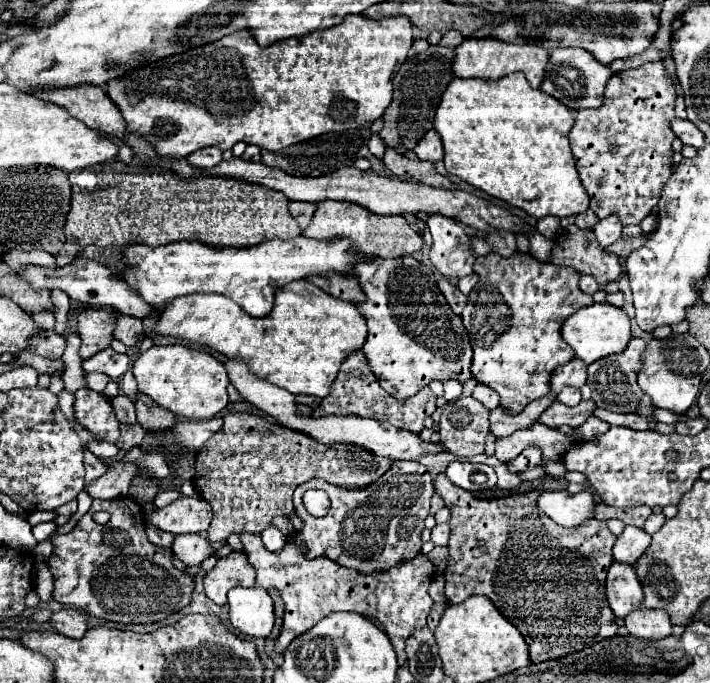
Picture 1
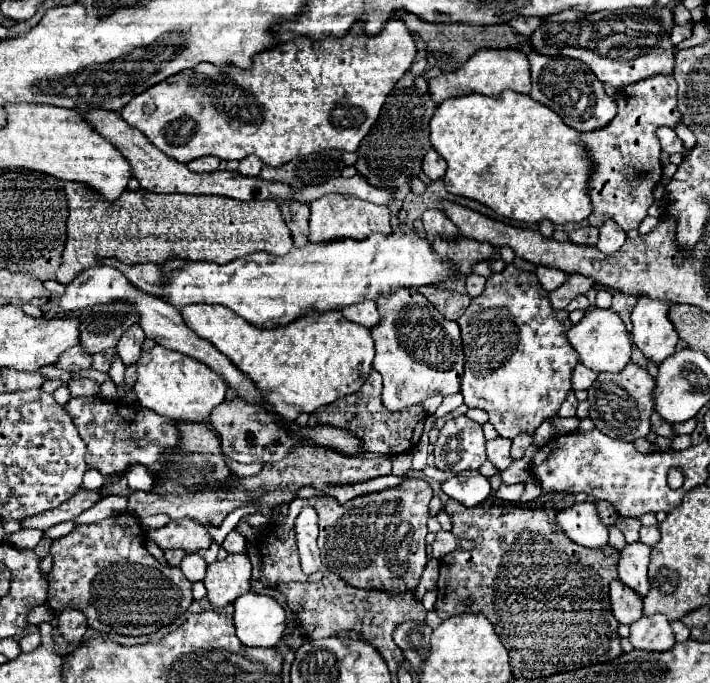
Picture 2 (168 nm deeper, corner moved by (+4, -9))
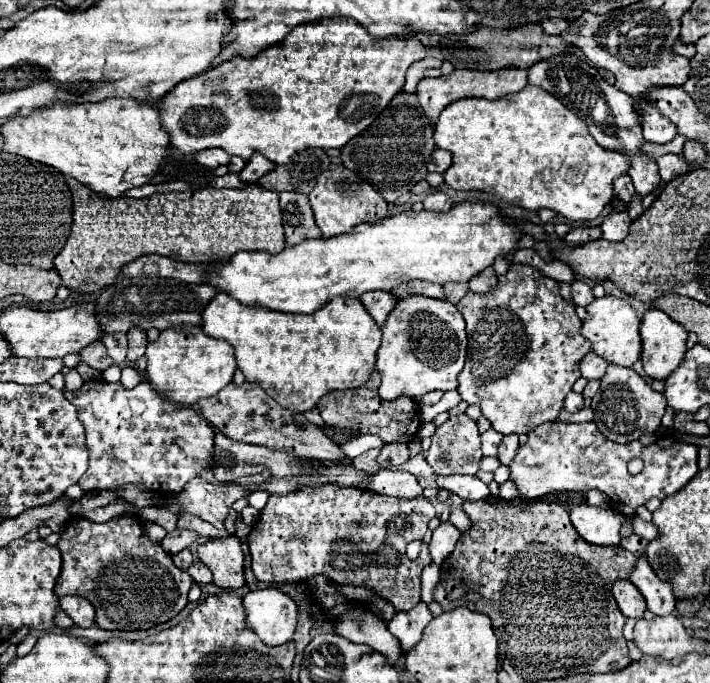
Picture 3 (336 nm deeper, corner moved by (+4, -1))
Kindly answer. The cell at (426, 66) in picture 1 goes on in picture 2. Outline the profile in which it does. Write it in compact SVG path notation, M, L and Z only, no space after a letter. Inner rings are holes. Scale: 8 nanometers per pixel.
M409 70L409 74L403 76L387 96L379 120L373 124L357 150L359 160L353 166L361 176L375 186L397 188L397 202L391 204L391 216L399 214L403 198L409 192L409 180L421 172L421 160L431 148L429 120L435 108L437 106L429 94L429 82L423 76L413 76Z

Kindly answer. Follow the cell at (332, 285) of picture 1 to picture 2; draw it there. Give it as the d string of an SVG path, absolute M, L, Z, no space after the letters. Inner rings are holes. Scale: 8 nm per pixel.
M359 302L355 306L347 306L347 308L341 308L341 314L351 320L351 322L357 322L361 326L375 326L379 322L379 312L377 312L377 306L375 302Z

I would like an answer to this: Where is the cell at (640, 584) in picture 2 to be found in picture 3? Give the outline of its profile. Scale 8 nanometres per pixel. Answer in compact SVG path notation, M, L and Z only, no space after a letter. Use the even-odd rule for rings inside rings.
M639 558L635 570L631 572L629 578L639 592L645 596L647 600L647 608L655 614L655 616L669 616L675 610L675 596L671 590L671 584L659 580L655 576L655 572L651 570L647 558Z

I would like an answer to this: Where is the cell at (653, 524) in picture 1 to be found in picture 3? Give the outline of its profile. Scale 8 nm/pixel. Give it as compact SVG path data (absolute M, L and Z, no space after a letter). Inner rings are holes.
M631 518L633 524L633 534L645 538L645 540L653 540L657 536L657 526L653 522L643 522L641 518Z

